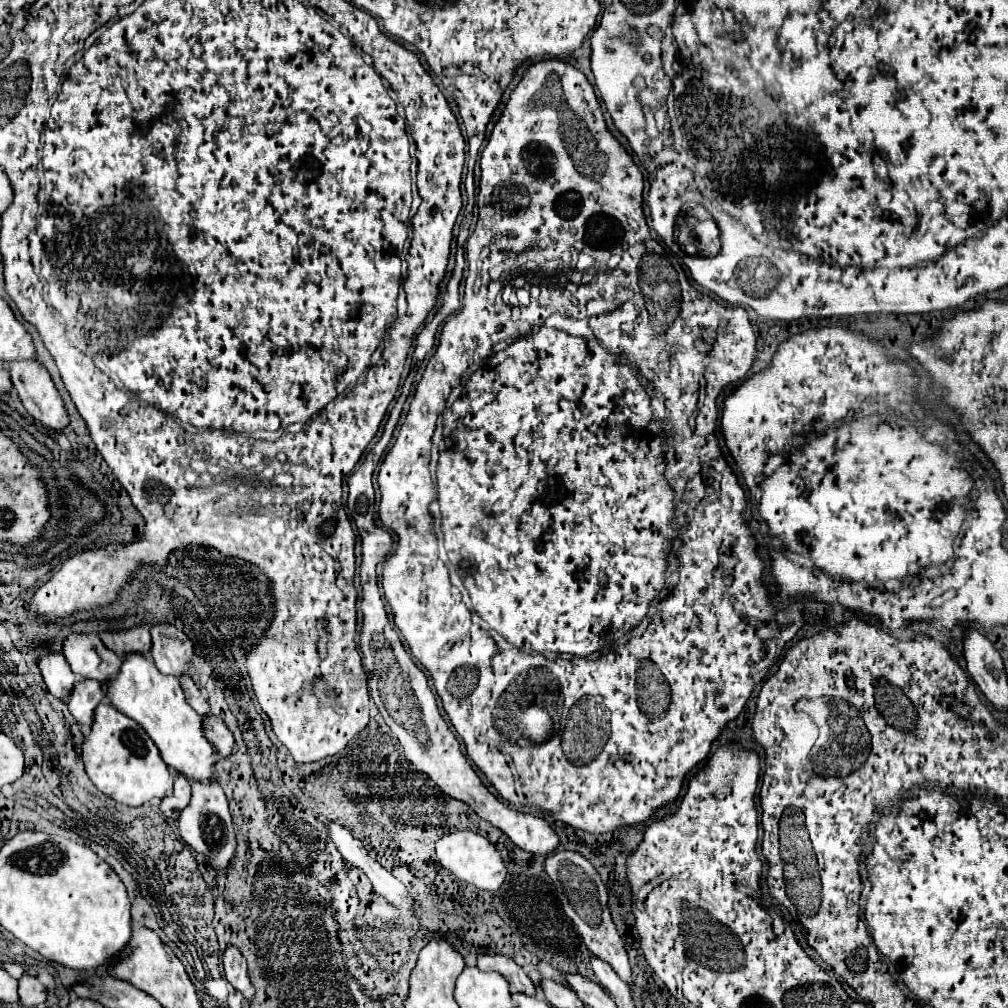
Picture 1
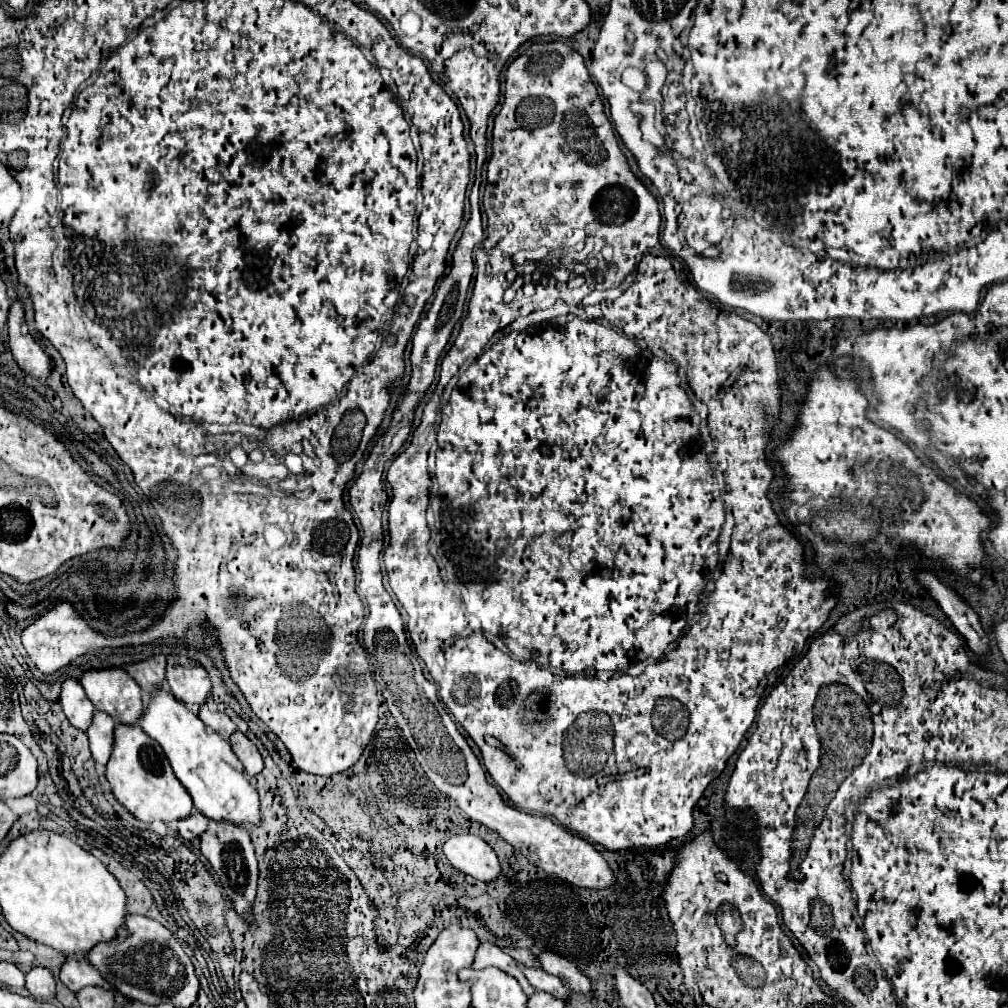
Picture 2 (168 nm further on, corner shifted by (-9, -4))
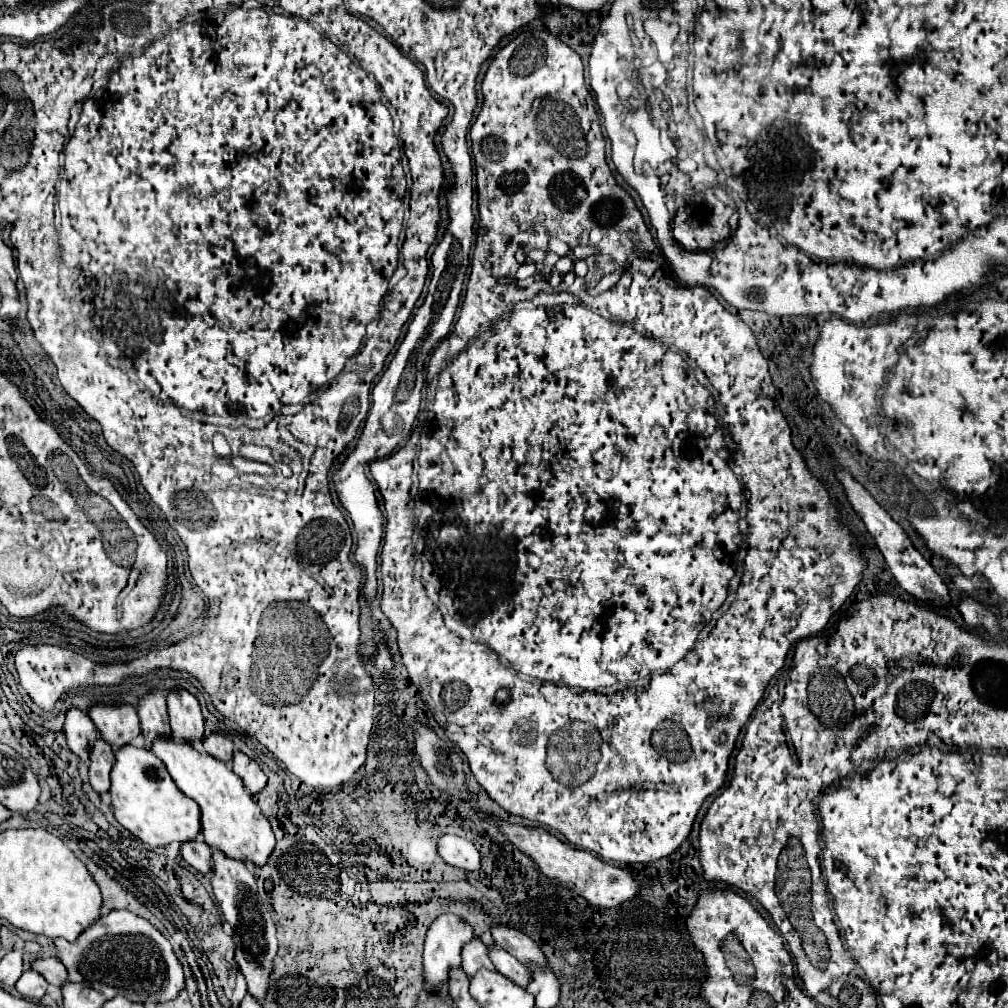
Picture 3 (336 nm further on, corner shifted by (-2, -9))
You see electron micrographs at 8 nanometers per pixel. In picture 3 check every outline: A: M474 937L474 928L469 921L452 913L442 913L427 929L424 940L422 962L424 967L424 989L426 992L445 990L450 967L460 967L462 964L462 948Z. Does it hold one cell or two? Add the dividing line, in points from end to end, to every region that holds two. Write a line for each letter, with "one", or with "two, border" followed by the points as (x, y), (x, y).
A: one

